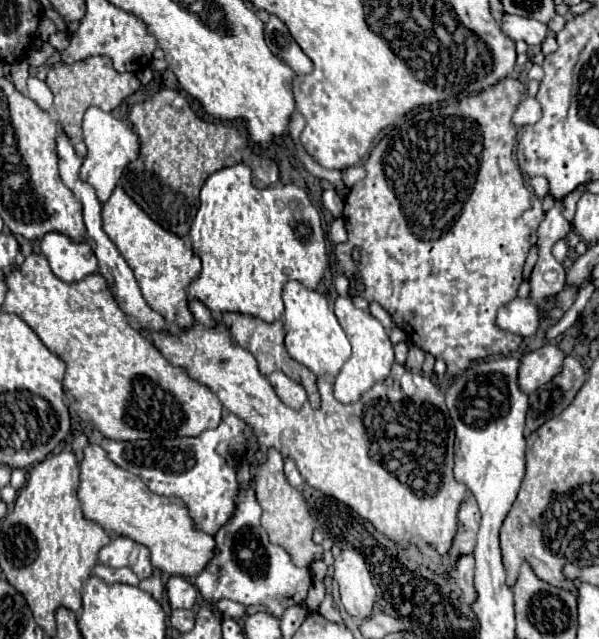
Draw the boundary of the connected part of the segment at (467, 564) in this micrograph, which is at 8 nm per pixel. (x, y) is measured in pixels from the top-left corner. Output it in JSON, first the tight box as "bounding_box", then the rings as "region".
{"bounding_box":[456,556,476,606],"region":[[[462,556],[456,566],[456,582],[462,590],[464,602],[472,606],[476,602],[476,590],[474,590],[474,558]]]}

